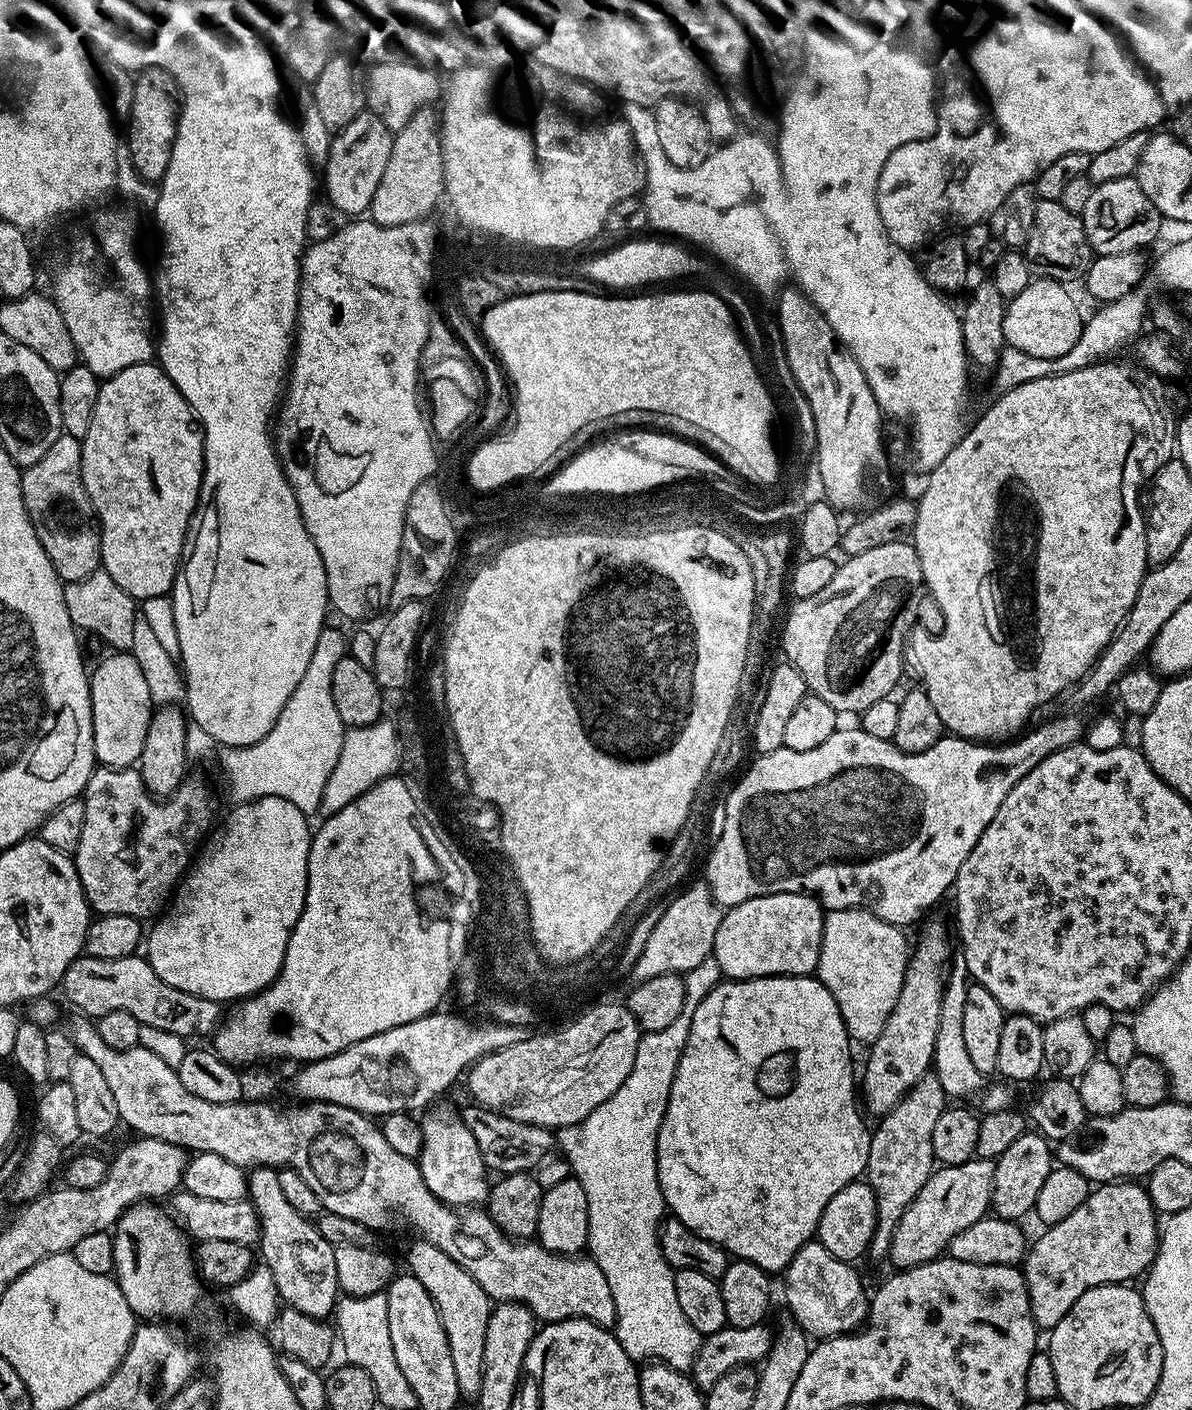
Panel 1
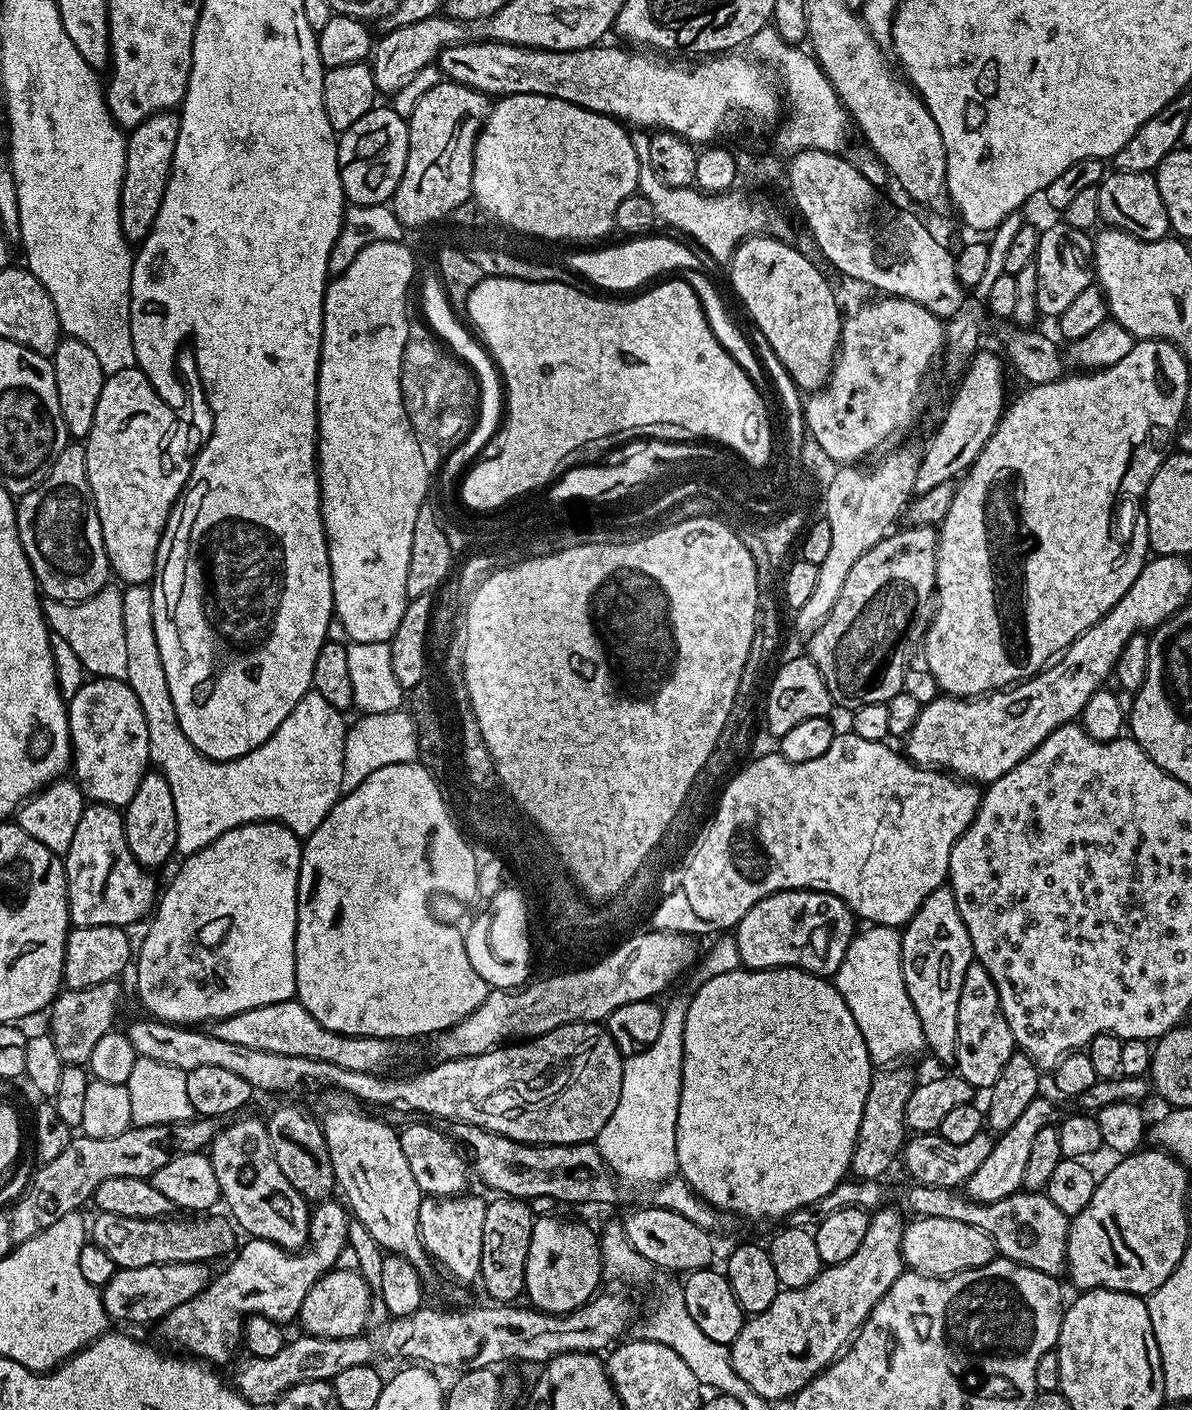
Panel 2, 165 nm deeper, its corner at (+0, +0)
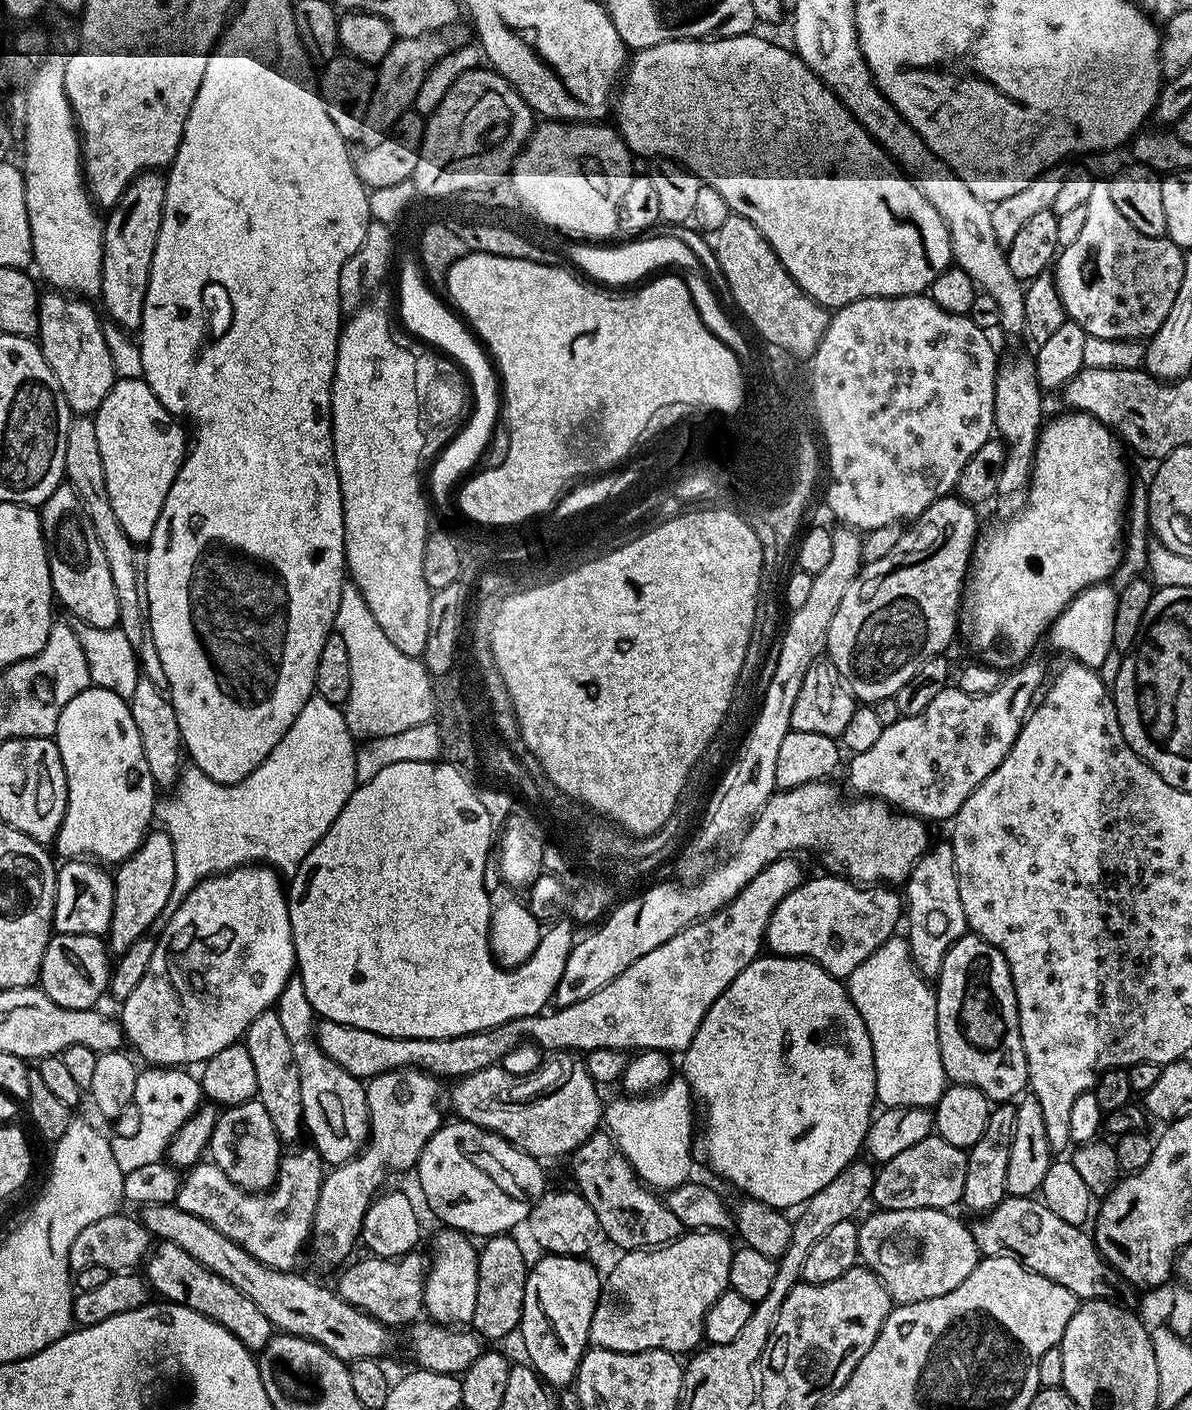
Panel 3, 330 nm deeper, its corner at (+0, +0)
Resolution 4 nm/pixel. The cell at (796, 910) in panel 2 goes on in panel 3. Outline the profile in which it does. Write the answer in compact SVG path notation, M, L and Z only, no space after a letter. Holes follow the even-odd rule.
M839 874L823 875L805 879L778 902L764 932L766 948L777 956L812 960L830 975L846 978L897 931L902 896L888 886L861 886Z

